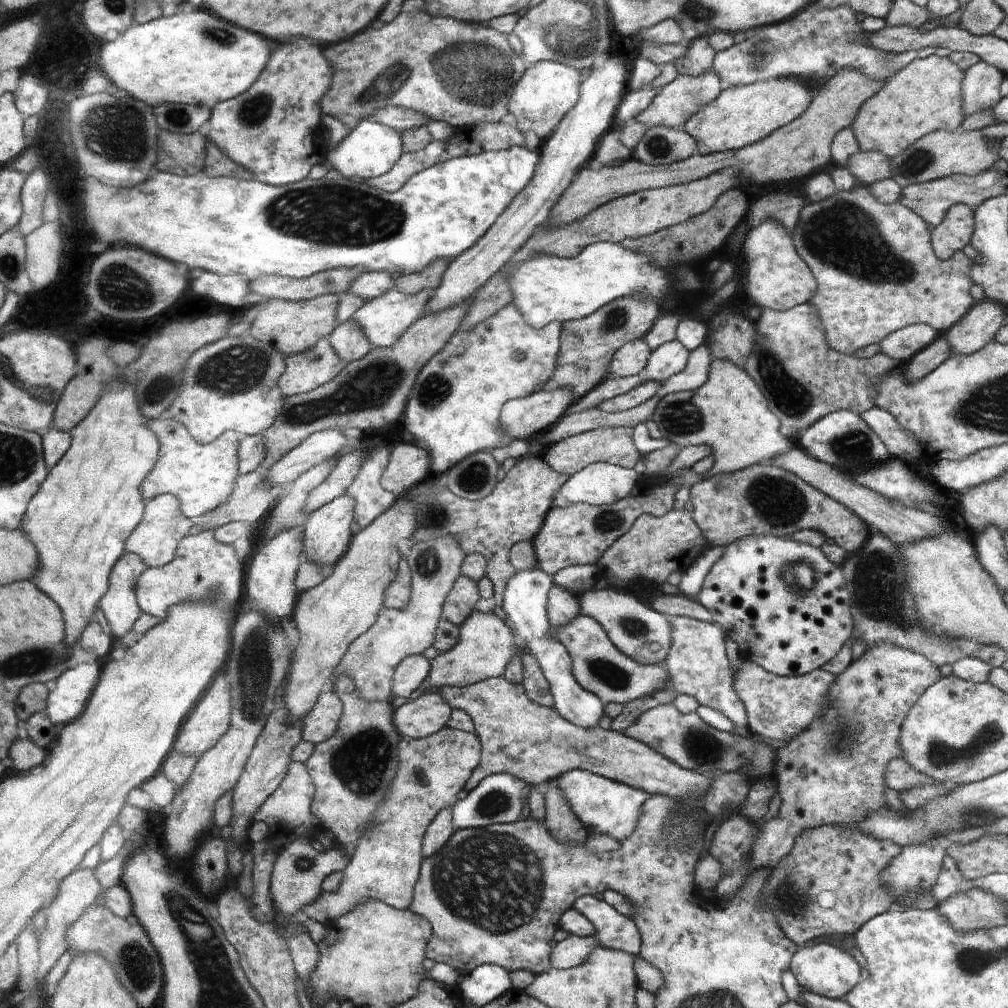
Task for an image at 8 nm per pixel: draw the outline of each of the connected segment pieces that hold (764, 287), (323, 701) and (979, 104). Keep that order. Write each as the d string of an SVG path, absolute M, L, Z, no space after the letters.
M764 220L760 226L748 231L744 244L744 265L741 266L743 284L750 301L763 309L784 311L807 303L816 294L816 278L810 266L800 258L791 232L776 220Z
M323 690L316 706L300 721L303 740L315 745L332 739L339 729L343 708L341 698L334 690Z
M984 61L965 70L963 82L965 114L978 112L982 108L991 108L1000 102L1003 79L1004 73L1001 70Z

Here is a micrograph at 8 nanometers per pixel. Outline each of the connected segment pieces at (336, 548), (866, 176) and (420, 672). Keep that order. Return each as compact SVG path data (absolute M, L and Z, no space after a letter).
M338 496L314 510L305 520L303 529L303 560L310 560L322 568L322 576L327 577L331 573L331 567L345 554L352 544L353 534L350 529L355 520L355 508L357 501L352 496Z
M860 150L853 156L847 168L858 184L867 187L880 180L890 179L890 158L880 152Z
M414 654L406 658L393 676L392 697L401 702L416 695L430 674L430 661L423 654Z

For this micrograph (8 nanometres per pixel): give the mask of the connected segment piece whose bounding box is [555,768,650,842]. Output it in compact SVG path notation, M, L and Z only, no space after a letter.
M581 768L564 772L555 781L564 800L570 805L572 812L578 816L578 820L584 824L588 832L606 834L618 842L622 842L632 835L642 812L641 806L650 796L646 790L632 788L630 785L607 779Z

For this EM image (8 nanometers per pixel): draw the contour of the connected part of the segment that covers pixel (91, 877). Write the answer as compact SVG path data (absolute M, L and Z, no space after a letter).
M94 868L78 869L73 875L62 883L62 892L58 894L60 898L54 902L50 910L47 911L47 925L41 931L39 938L40 956L42 956L42 964L40 964L40 974L38 980L41 982L48 976L48 972L56 966L56 962L68 952L68 942L66 942L66 932L68 926L78 922L82 918L82 914L86 912L86 908L90 908L92 904L103 894L103 888L100 885L100 880L94 874Z

